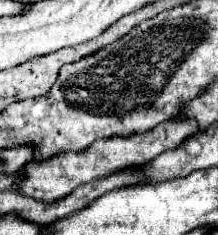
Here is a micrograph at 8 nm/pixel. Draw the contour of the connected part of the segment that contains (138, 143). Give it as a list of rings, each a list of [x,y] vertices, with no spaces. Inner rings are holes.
[[[168,119],[164,123],[160,123],[158,127],[144,131],[144,133],[132,133],[128,137],[110,137],[110,139],[102,139],[98,143],[92,143],[86,151],[82,153],[60,153],[54,159],[48,161],[32,161],[26,163],[24,173],[26,177],[18,183],[18,189],[28,195],[34,197],[38,201],[58,201],[62,197],[66,197],[68,193],[72,193],[76,187],[98,179],[98,177],[106,177],[114,171],[120,171],[128,165],[144,165],[150,163],[152,159],[156,159],[160,153],[178,147],[184,139],[188,139],[190,135],[198,133],[200,127],[194,119]]]

